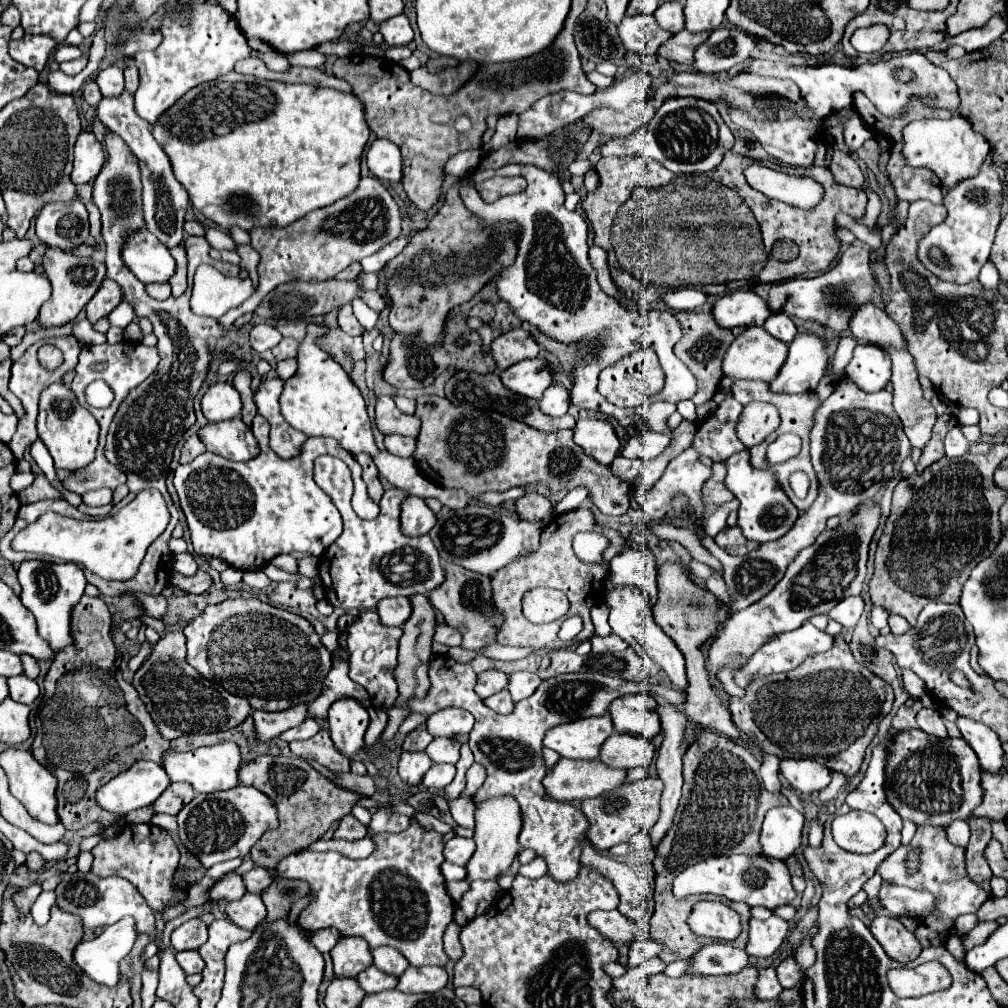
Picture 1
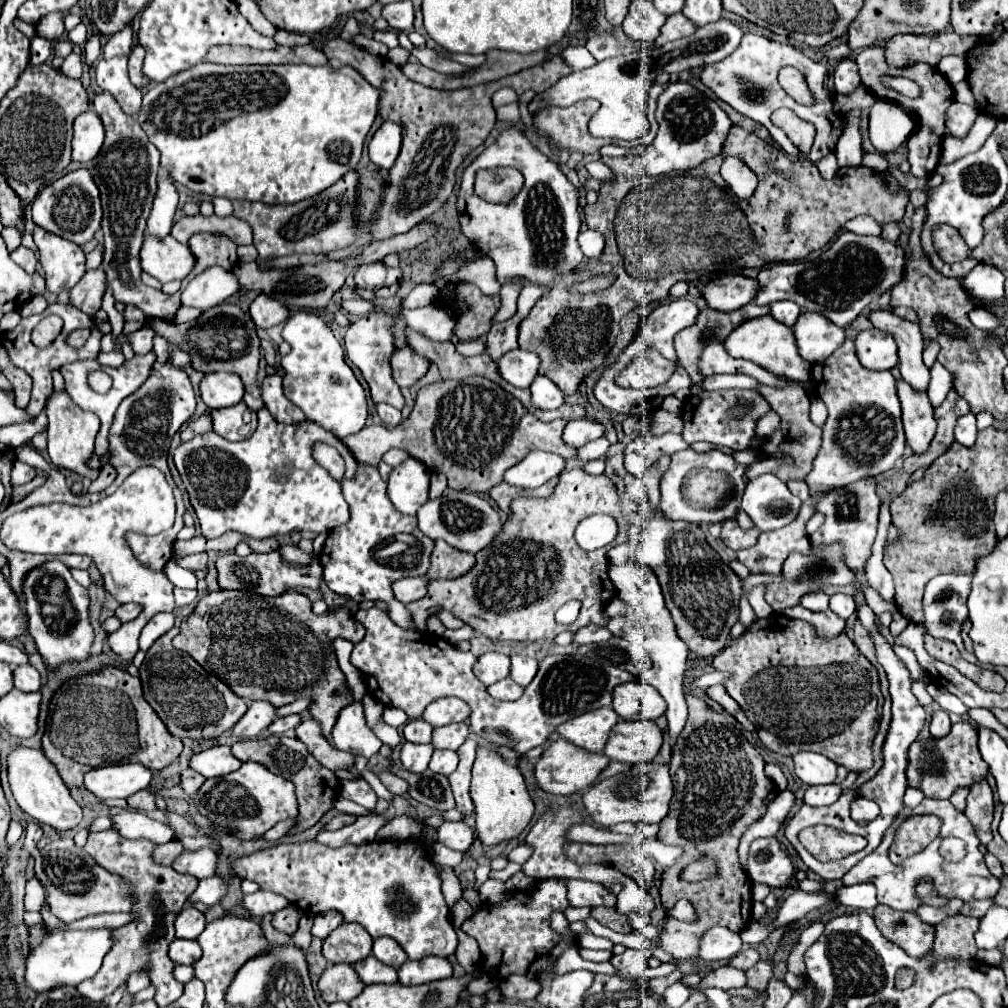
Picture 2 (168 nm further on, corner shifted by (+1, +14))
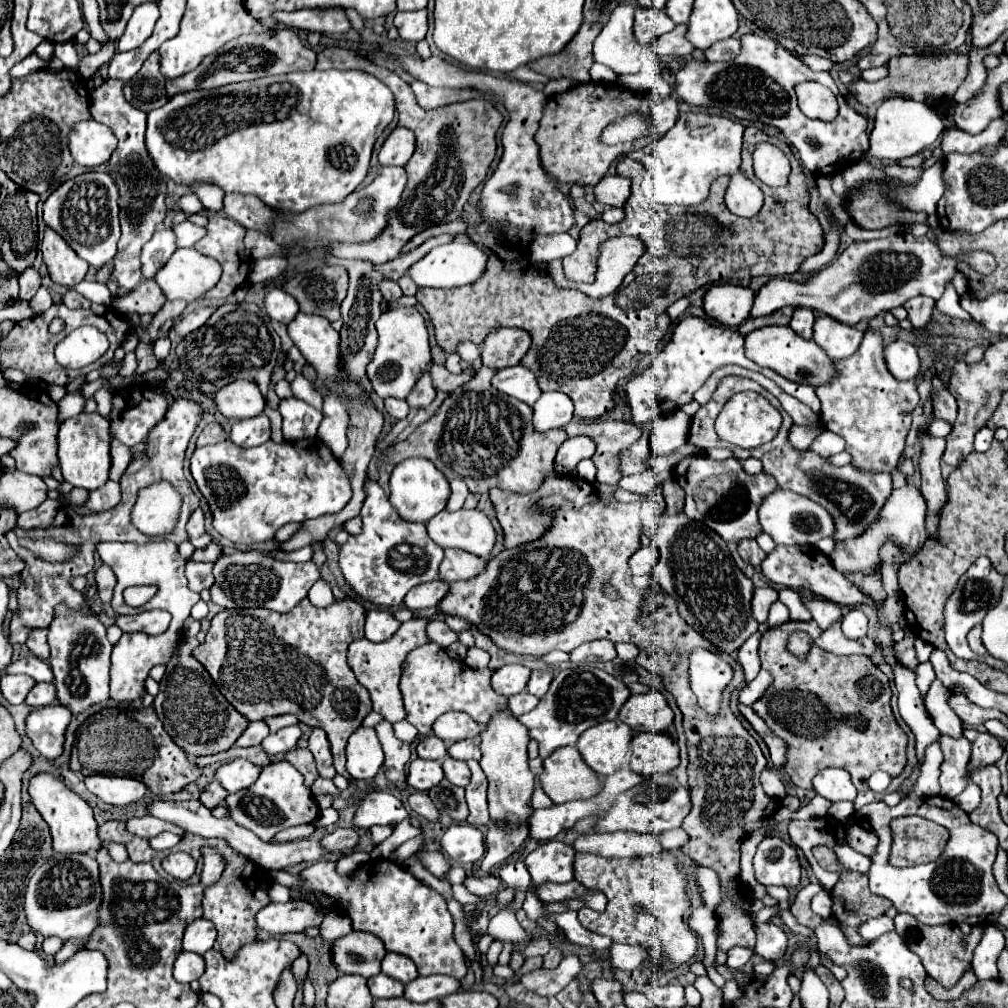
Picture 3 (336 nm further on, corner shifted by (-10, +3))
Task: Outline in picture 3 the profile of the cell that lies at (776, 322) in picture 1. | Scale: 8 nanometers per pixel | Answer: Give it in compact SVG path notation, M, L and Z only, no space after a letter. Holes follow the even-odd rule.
M797 307L793 311L793 317L791 317L791 327L803 339L811 339L811 335L813 335L813 321L815 321L813 311L809 311L805 307Z

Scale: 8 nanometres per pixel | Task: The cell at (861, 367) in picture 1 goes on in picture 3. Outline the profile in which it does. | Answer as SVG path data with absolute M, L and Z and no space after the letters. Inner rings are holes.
M893 341L885 347L885 365L897 381L911 381L921 369L917 347L907 341Z

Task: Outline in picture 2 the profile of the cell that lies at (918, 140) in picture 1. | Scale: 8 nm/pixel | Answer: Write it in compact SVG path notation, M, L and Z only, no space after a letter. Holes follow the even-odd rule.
M952 102L952 106L946 112L946 128L952 136L956 138L964 138L968 134L968 130L972 128L974 120L976 120L976 112L960 102Z

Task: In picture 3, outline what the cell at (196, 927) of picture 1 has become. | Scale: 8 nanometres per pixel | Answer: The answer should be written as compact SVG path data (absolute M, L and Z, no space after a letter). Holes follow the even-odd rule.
M197 919L193 923L189 923L185 927L185 935L183 935L183 949L185 951L193 951L203 955L205 951L209 951L215 943L215 925L207 919Z

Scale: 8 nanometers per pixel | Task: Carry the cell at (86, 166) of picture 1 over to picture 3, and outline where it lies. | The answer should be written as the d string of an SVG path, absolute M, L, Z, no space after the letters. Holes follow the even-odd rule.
M93 119L81 121L69 133L69 149L73 159L83 167L99 167L109 161L117 147L117 137L109 127Z

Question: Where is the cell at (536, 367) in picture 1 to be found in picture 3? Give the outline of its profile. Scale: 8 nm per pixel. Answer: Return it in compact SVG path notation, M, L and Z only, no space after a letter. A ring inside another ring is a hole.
M523 365L497 371L497 375L493 377L493 387L527 405L533 405L541 397L541 389L537 385L537 379L533 377L533 371L525 369Z

